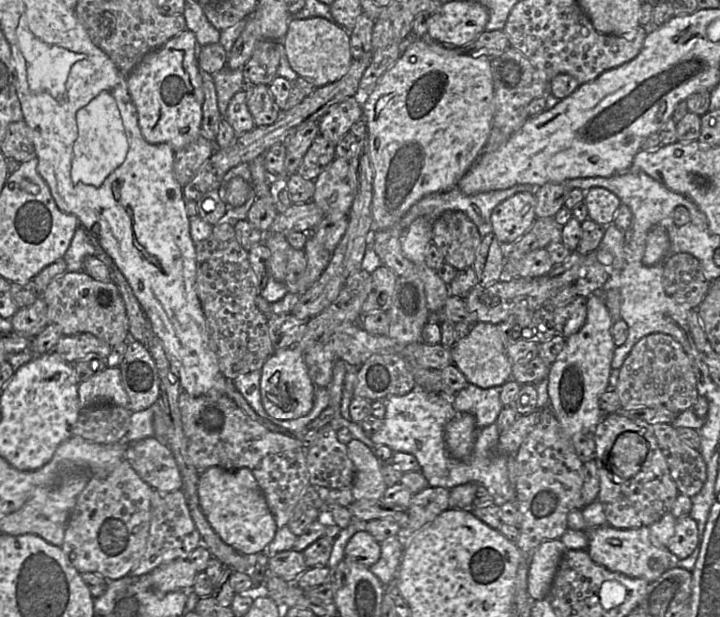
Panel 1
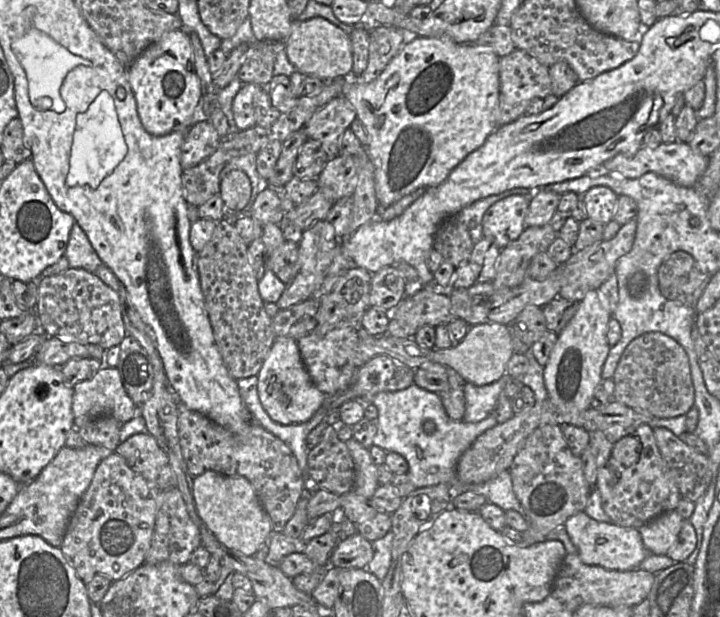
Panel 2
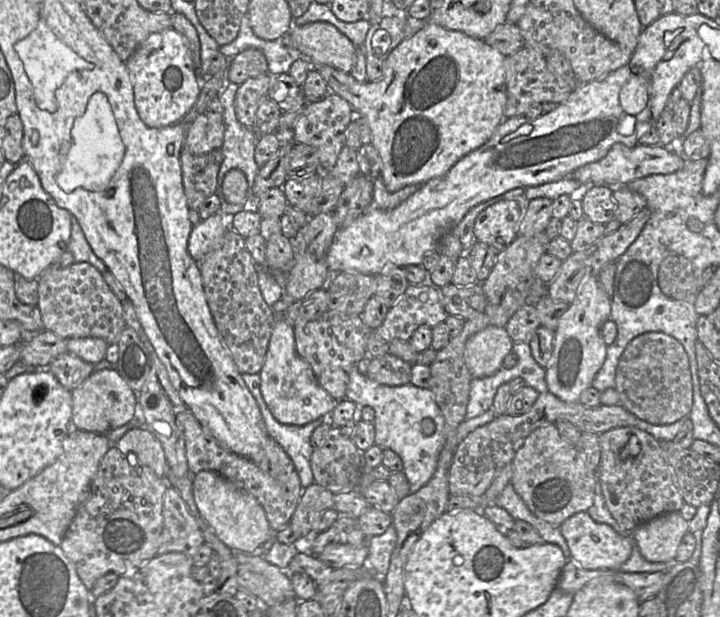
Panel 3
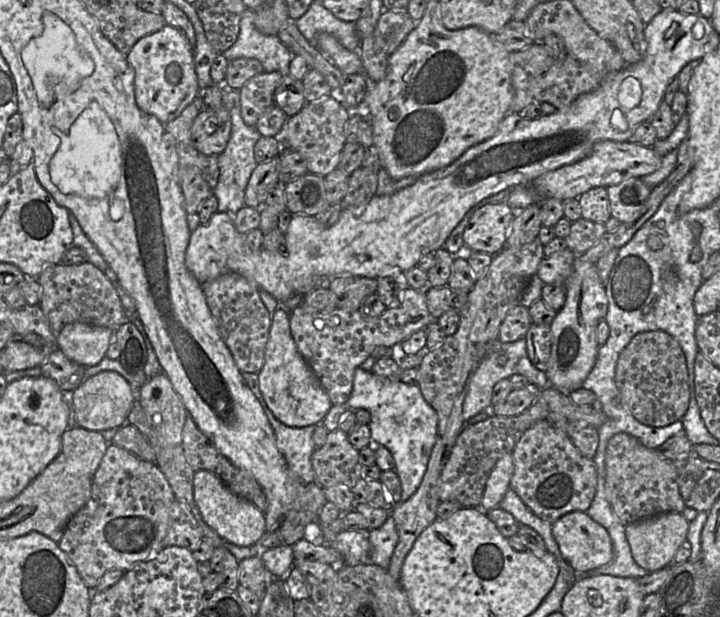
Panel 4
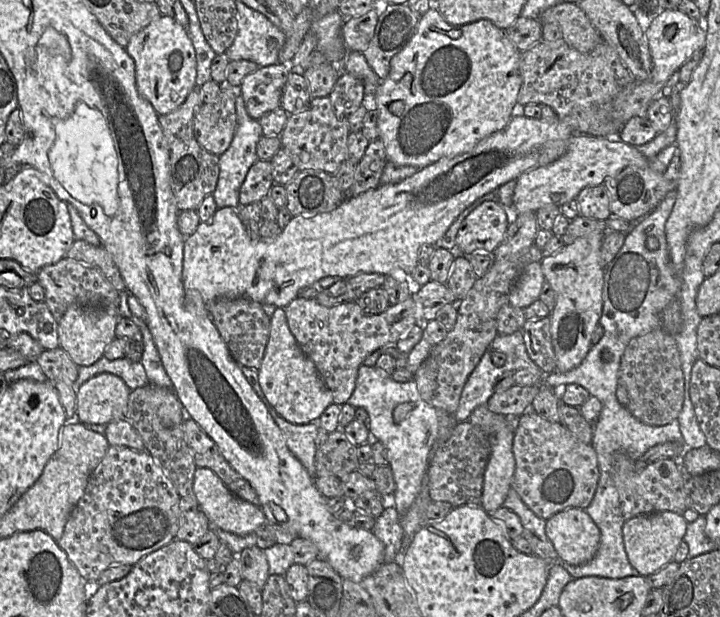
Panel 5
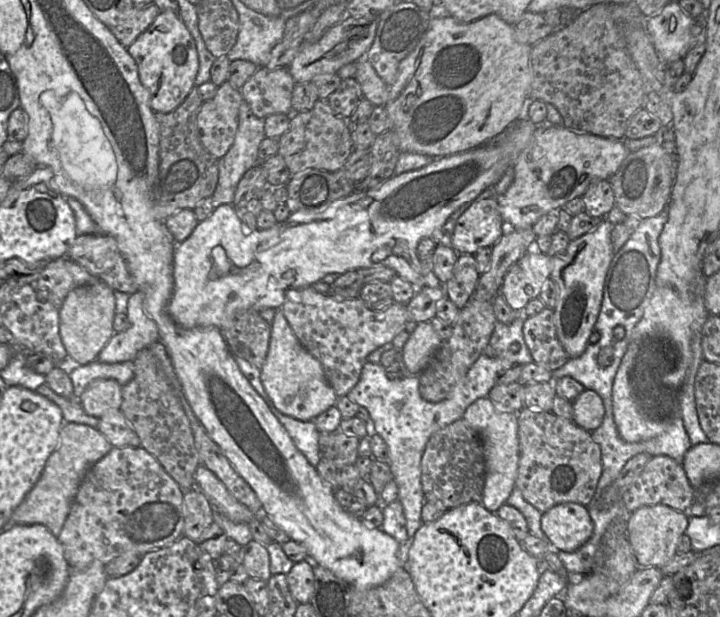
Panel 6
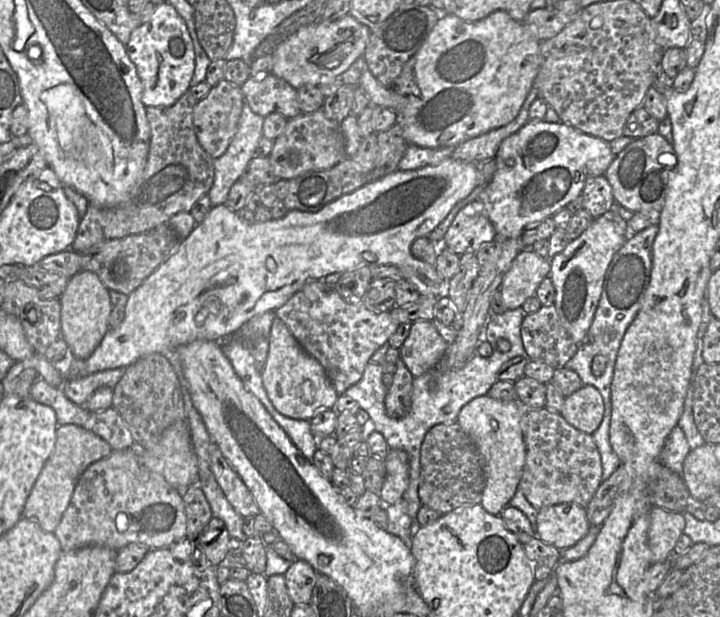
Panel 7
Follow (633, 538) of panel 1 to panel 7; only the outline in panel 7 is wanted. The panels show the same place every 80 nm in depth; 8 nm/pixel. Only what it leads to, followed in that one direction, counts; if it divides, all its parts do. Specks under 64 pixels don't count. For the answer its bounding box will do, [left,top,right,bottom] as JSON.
[535,503,590,551]

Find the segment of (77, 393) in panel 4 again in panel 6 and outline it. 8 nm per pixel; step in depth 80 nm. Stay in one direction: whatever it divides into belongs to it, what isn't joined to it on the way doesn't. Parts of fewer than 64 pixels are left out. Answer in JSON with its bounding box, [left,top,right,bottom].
[79,379,122,418]

